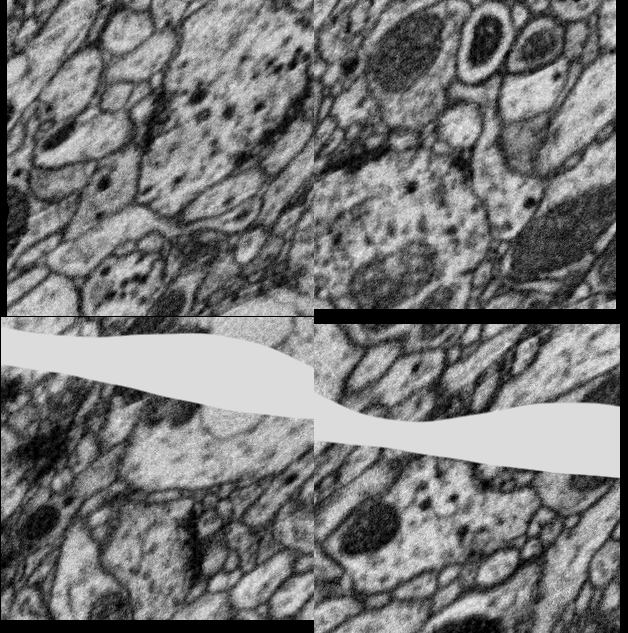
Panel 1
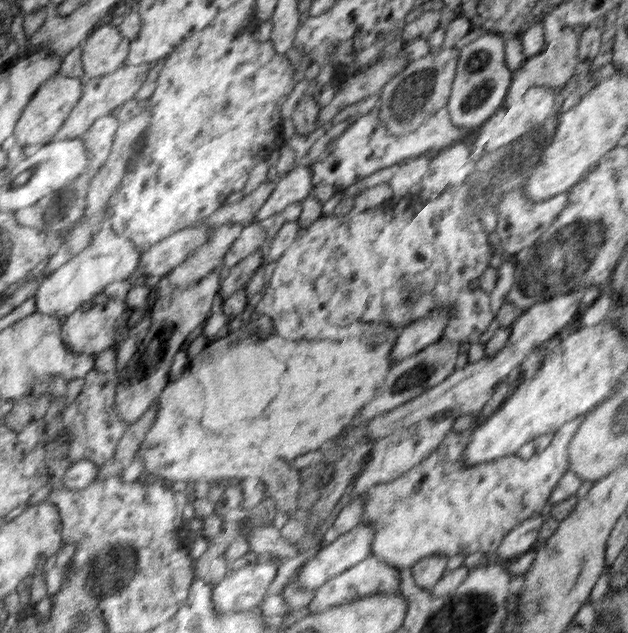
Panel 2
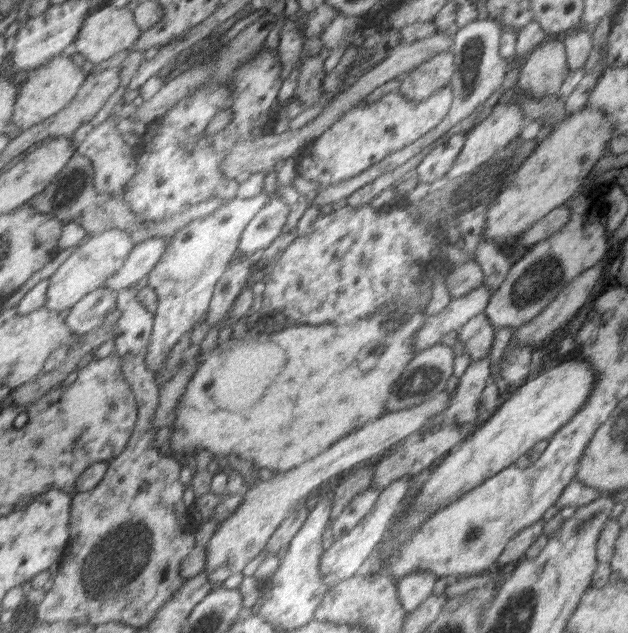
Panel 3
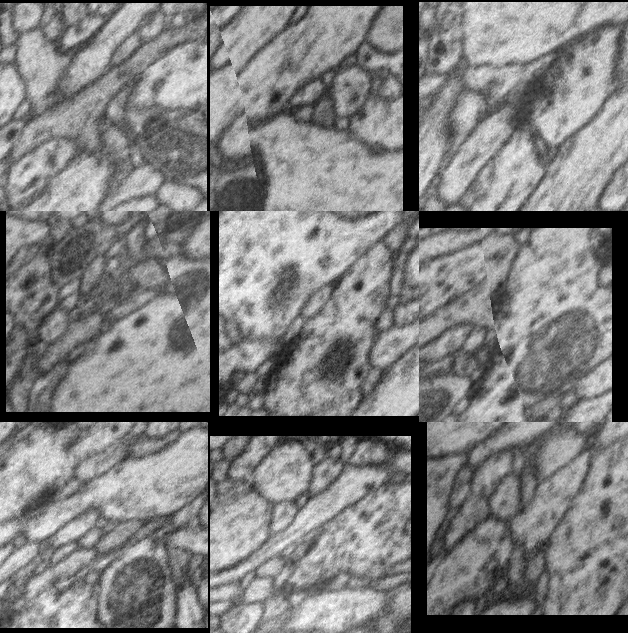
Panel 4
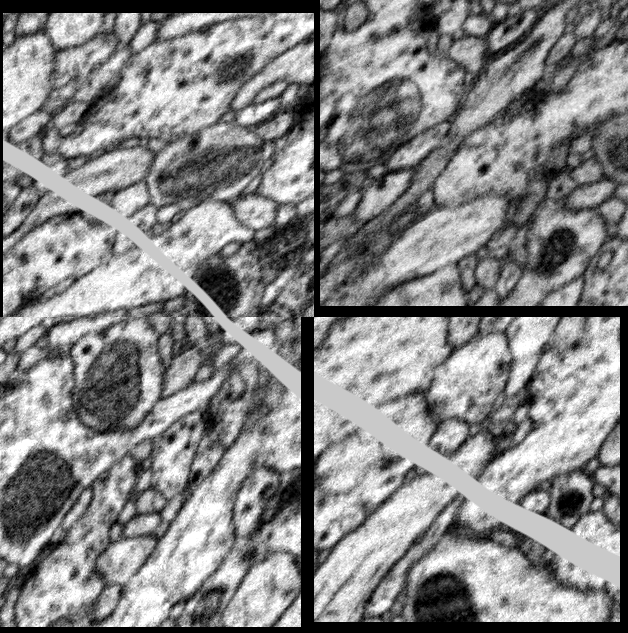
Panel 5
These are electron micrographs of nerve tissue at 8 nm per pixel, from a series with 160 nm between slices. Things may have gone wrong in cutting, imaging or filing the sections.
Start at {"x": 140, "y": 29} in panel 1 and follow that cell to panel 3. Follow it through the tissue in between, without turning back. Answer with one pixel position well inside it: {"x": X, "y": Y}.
{"x": 107, "y": 31}

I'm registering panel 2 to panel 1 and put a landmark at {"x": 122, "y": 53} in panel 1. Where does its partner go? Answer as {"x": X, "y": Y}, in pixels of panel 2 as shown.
{"x": 108, "y": 80}

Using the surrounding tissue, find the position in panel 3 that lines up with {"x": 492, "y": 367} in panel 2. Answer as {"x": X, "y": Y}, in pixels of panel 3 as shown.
{"x": 485, "y": 378}

